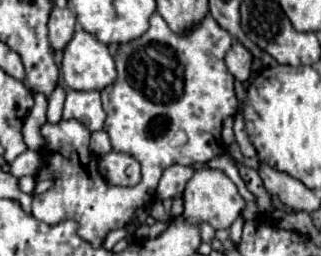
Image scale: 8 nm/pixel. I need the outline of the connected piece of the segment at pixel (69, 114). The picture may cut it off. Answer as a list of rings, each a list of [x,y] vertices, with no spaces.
[[[67,91],[63,119],[77,119],[89,131],[99,131],[105,125],[105,117],[99,91]]]

